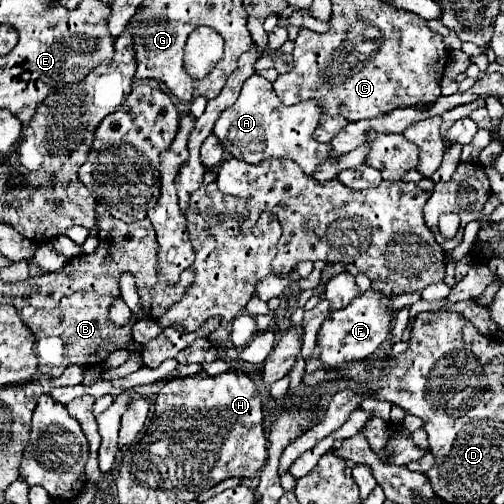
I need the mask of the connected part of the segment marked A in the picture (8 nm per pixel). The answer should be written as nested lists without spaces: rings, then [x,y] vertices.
[[[252,75],[244,83],[238,101],[222,111],[220,119],[214,125],[214,135],[220,139],[220,143],[232,157],[244,163],[256,165],[264,157],[286,157],[296,161],[306,175],[312,175],[316,165],[330,159],[330,145],[318,143],[312,137],[320,115],[322,109],[318,101],[308,99],[298,105],[286,107],[276,97],[270,81],[260,75]]]

